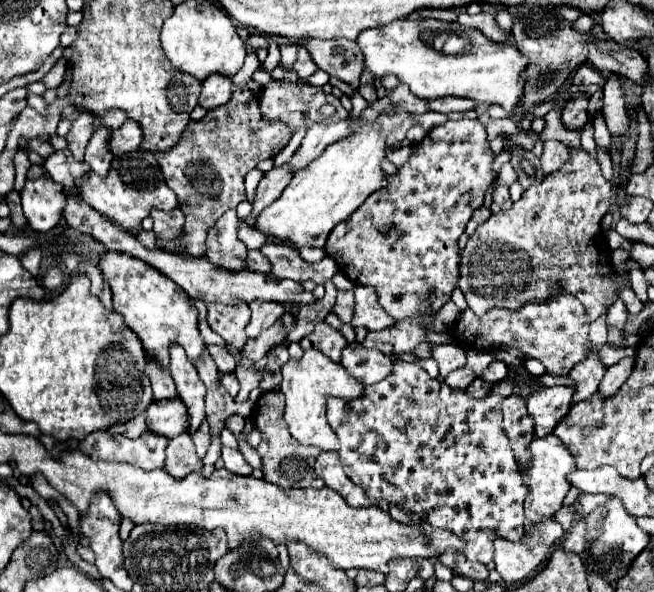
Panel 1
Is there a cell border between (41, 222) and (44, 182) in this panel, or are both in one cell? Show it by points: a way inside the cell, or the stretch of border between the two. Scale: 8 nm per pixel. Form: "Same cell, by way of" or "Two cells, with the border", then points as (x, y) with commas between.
Same cell, by way of (48, 223)

